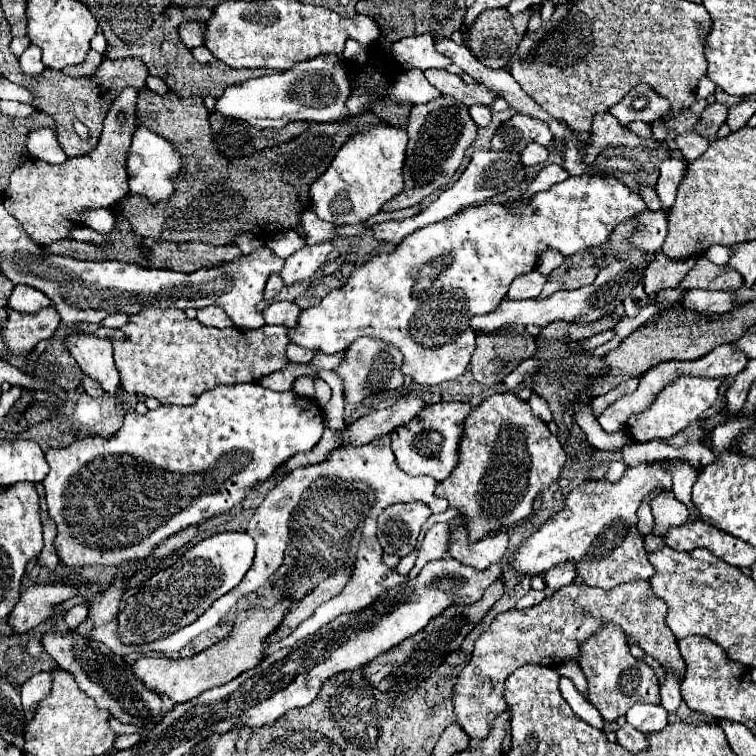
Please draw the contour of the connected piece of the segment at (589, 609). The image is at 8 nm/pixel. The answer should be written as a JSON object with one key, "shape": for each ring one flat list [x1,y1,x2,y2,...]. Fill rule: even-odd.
{"shape":[[648,581,622,583,620,587,616,585,608,591,584,583,570,583,568,587,548,595,542,603,530,609,510,609,498,615,488,631,484,631,476,641,472,659,462,669,458,683,454,685,452,701,460,727,468,733,468,737,488,737,490,723,507,708,504,691,506,677,510,673,526,663,558,667,566,659,576,661,582,643,608,623,622,627,628,641,634,639,634,643,644,649,646,655,655,658,666,673,676,673,676,677,680,675,682,681,686,664,680,654,677,639,666,625,666,607,668,605,654,595]]}

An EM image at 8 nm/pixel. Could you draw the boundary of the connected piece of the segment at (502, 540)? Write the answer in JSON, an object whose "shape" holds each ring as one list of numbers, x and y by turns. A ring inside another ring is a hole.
{"shape":[[456,529,450,535,450,555,464,565,470,565,478,571,488,569,494,563,500,563,508,551,508,535,498,533,484,537,476,543,466,541,464,529]]}

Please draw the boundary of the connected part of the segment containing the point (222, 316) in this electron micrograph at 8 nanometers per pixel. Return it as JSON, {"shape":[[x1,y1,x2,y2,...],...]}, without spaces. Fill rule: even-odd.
{"shape":[[210,305,208,309,200,309,198,311,198,317,196,317,202,325,206,327,218,327,218,329,224,329,224,327,234,327,232,325,232,319,216,305]]}

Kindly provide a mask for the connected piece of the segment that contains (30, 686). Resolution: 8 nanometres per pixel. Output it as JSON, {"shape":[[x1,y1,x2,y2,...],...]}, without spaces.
{"shape":[[38,673,22,685,20,695,22,695,22,707,24,707,24,713,26,713,26,721,30,721,34,717,32,713,36,713,38,703,48,697,50,685,52,685,50,673]]}

